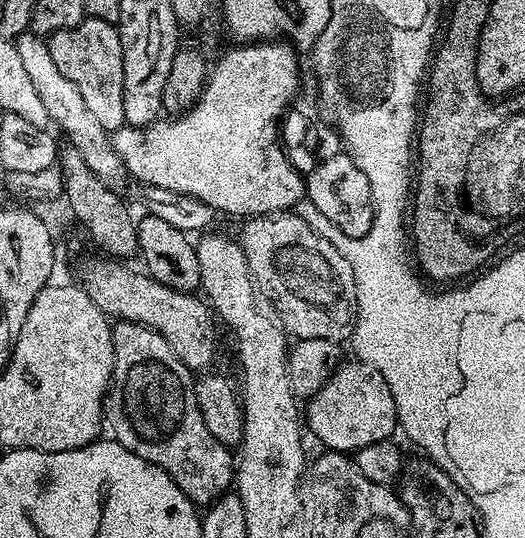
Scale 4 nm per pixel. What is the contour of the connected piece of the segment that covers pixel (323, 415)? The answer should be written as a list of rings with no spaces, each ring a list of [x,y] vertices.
[[[350,360],[336,364],[326,383],[306,402],[305,425],[311,428],[324,450],[353,455],[369,443],[388,440],[391,432],[396,432],[399,416],[393,403],[393,391],[389,391],[389,383],[385,383],[381,371],[364,361]]]

